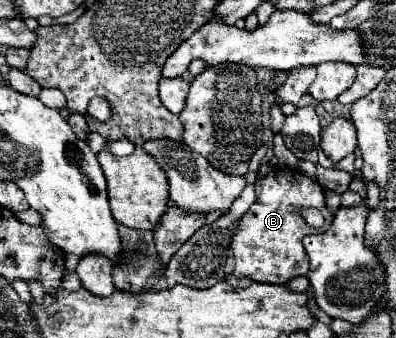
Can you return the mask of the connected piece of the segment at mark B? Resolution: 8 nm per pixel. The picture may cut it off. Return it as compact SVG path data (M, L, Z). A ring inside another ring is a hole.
M272 168L266 176L258 176L256 184L256 202L240 218L238 228L234 230L230 250L236 260L234 276L250 276L254 282L266 284L286 284L290 278L306 276L308 256L302 246L306 234L318 234L320 228L310 228L302 218L302 210L318 208L324 216L324 226L332 224L332 214L326 208L322 188L316 180L310 180L300 170L292 168Z

